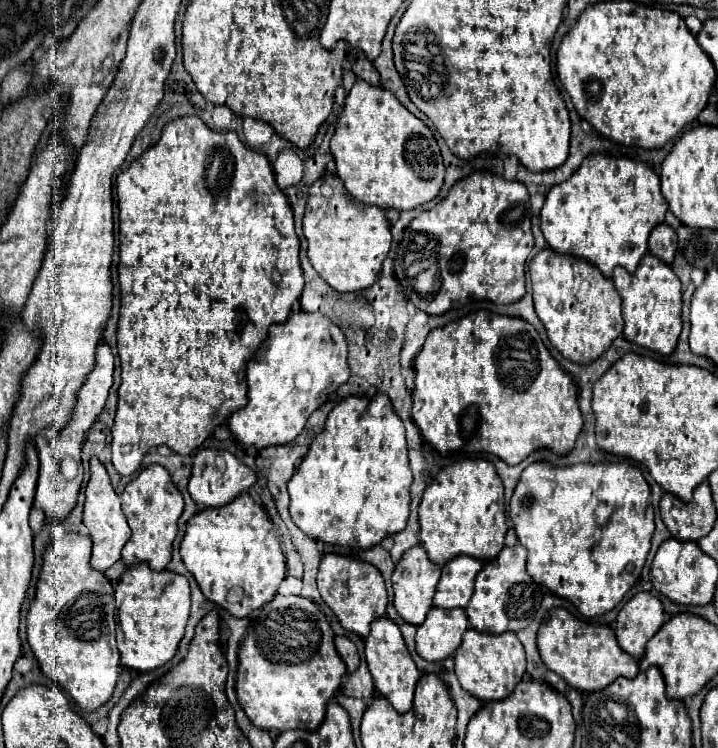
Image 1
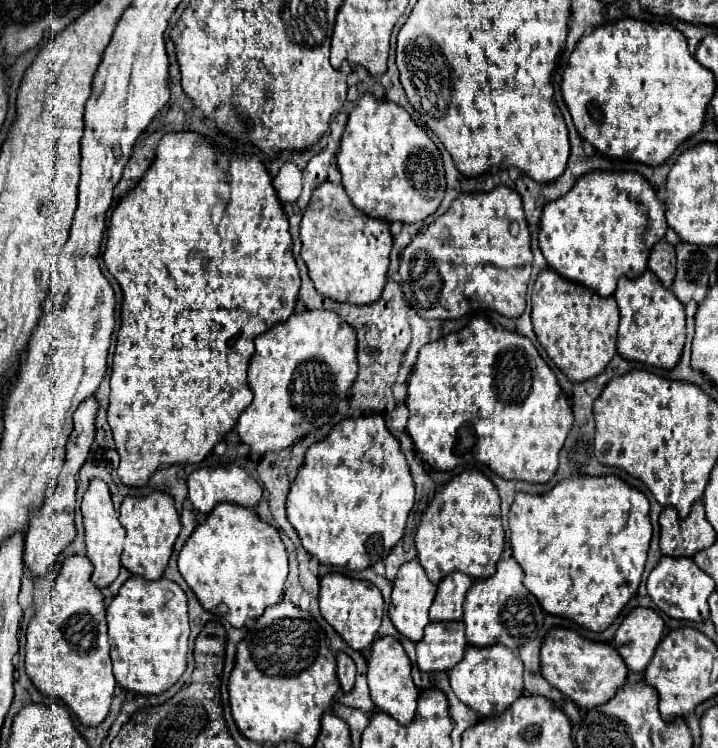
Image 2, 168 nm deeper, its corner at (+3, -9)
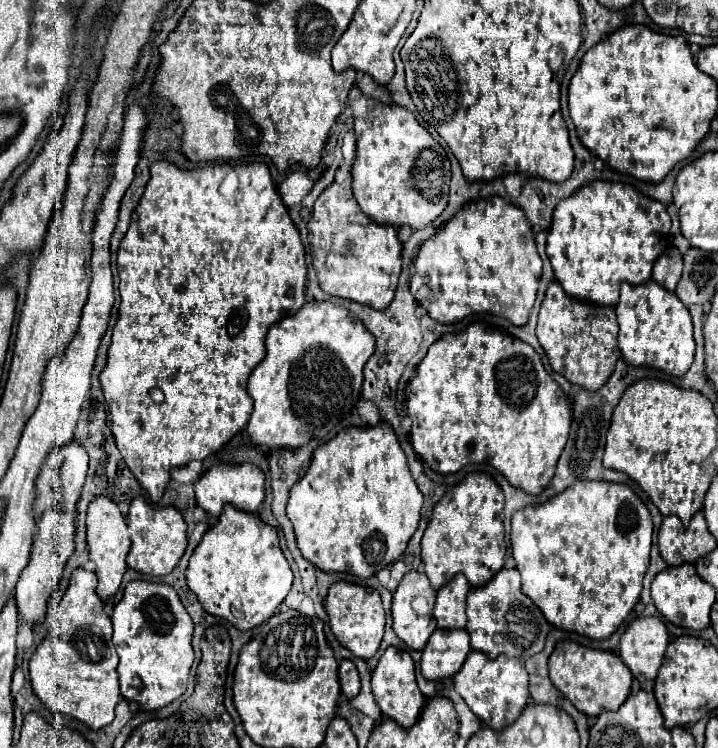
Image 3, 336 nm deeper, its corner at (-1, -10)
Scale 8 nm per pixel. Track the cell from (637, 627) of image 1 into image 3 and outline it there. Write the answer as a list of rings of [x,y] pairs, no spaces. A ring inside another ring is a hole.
[[[658,616],[632,620],[620,638],[620,658],[640,682],[654,680],[668,646],[668,630]]]

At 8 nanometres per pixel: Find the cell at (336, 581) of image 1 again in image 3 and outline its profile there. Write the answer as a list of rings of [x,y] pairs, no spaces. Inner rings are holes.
[[[338,580],[330,586],[328,596],[324,598],[324,606],[330,618],[330,628],[334,636],[340,640],[340,644],[346,646],[358,658],[364,658],[364,660],[372,658],[382,642],[384,624],[386,624],[386,614],[384,614],[378,590],[372,590],[372,588],[366,590],[364,586]]]

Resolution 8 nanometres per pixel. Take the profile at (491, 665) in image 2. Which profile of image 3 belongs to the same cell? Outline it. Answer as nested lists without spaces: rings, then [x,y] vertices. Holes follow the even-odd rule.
[[[472,650],[466,656],[460,672],[454,676],[454,686],[464,702],[472,706],[472,712],[494,730],[502,730],[504,726],[512,724],[528,704],[528,672],[524,662],[504,654],[500,654],[500,658],[488,658],[486,654]]]

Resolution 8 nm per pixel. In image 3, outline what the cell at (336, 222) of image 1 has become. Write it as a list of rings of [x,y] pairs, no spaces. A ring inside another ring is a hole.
[[[350,180],[342,184],[334,182],[318,196],[308,222],[308,242],[324,294],[354,300],[378,310],[384,310],[392,302],[400,276],[402,242],[394,226],[376,224],[360,210]]]

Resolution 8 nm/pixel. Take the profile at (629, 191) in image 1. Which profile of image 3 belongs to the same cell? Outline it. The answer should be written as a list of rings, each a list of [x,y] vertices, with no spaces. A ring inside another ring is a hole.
[[[600,180],[592,182],[592,186],[584,186],[584,190],[576,190],[572,198],[566,198],[564,202],[560,202],[560,206],[556,206],[556,218],[552,218],[546,240],[546,254],[552,262],[556,280],[562,284],[568,296],[582,298],[598,306],[614,306],[618,302],[622,282],[644,284],[652,278],[654,260],[666,248],[668,234],[670,216],[662,202],[650,200],[630,184]]]

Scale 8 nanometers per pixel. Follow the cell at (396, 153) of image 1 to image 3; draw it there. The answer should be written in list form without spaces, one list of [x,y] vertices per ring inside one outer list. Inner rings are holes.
[[[368,100],[366,116],[354,118],[354,134],[356,156],[352,164],[352,186],[366,216],[378,224],[406,224],[418,230],[442,214],[448,200],[450,160],[410,110]]]

